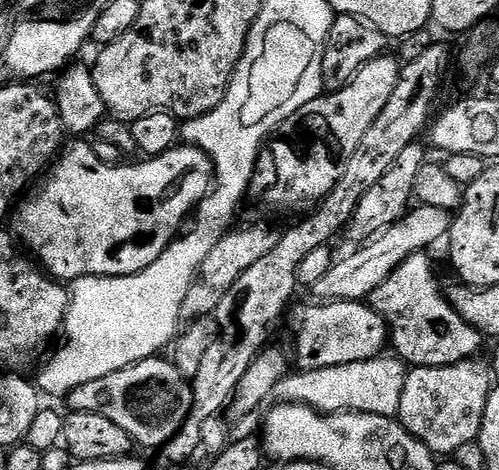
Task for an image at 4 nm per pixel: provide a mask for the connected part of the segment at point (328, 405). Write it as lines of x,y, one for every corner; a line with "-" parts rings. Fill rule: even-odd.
381,357
350,365
334,365
326,369
289,373
278,385
274,385
271,402
276,405
302,403
305,407
313,407
325,415
332,415
336,411
357,411
371,415
399,416
408,371
399,358
388,358

